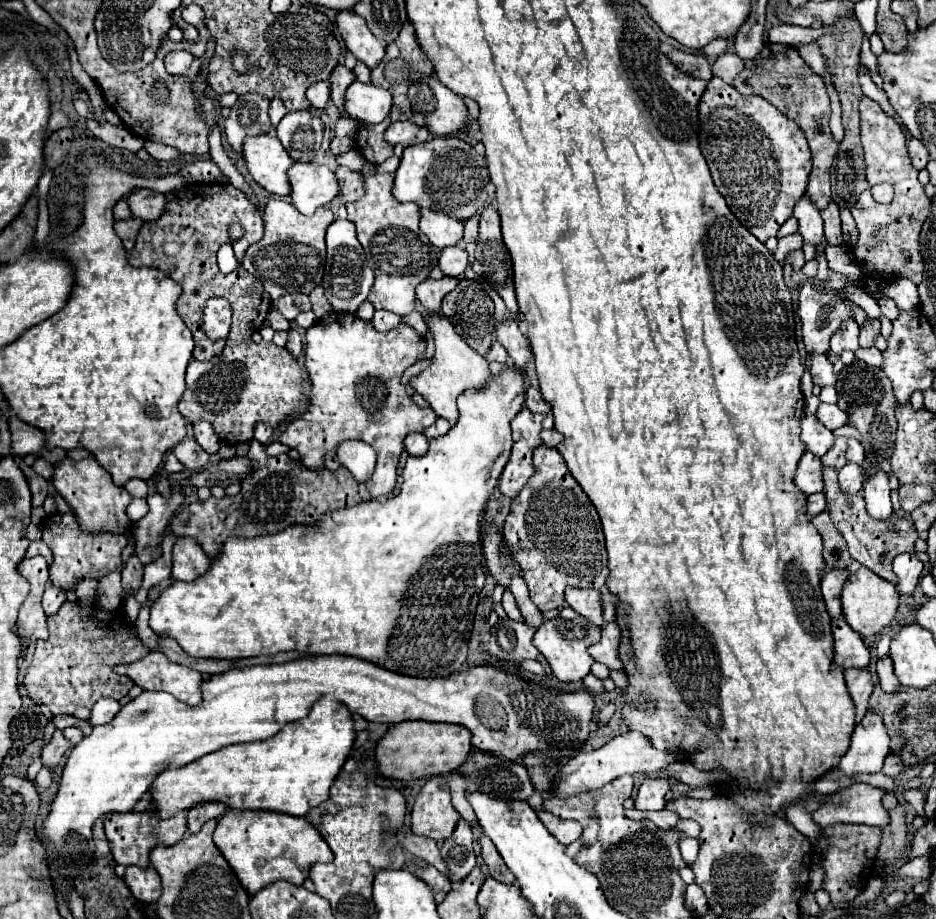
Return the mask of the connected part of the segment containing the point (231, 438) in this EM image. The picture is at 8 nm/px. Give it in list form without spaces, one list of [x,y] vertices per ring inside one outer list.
[[[227,340],[221,356],[213,360],[191,360],[187,366],[187,390],[179,402],[179,412],[191,420],[207,420],[221,442],[251,442],[255,426],[265,422],[277,428],[287,416],[299,410],[303,396],[303,376],[297,358],[273,342]]]

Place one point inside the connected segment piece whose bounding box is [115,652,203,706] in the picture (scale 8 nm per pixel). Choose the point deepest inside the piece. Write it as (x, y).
(155, 672)

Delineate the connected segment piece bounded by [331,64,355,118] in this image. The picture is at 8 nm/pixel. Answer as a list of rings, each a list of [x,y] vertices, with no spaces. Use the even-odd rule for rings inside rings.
[[[337,66],[331,74],[331,100],[333,104],[341,110],[341,116],[343,118],[351,118],[345,108],[343,108],[343,102],[345,102],[345,90],[349,88],[349,84],[355,80],[355,74],[351,70],[347,70],[345,66]]]

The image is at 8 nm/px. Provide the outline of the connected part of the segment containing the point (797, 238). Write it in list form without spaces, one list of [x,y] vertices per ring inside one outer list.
[[[799,232],[789,234],[789,236],[785,236],[783,240],[779,240],[779,246],[777,246],[777,250],[773,252],[773,256],[775,256],[779,262],[783,262],[783,258],[785,258],[787,252],[791,252],[791,250],[801,250],[801,246],[803,246],[801,234],[799,234]]]

